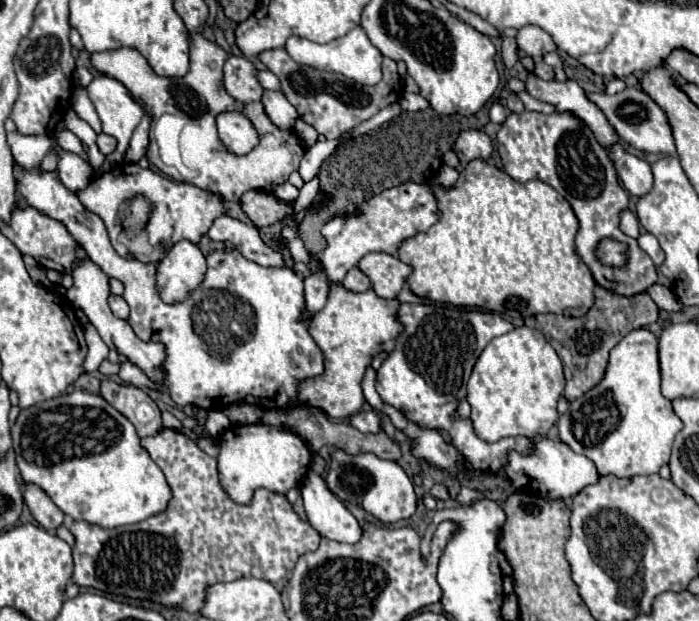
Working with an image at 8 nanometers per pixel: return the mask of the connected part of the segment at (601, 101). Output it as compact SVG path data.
M627 87L625 91L617 95L607 95L607 93L587 93L587 95L591 101L595 101L603 109L609 123L615 127L617 135L623 141L647 153L677 155L675 139L671 137L671 125L667 121L667 115L663 113L663 109L659 109L659 105L655 105L655 101L651 101L651 97L647 97L647 93L635 87Z

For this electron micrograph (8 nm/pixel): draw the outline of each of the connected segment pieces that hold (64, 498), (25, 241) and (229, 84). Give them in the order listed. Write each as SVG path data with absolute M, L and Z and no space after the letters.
M73 391L69 395L59 395L23 409L17 417L17 423L11 427L11 435L21 477L39 485L71 519L81 519L103 529L113 529L163 513L173 497L161 467L139 445L139 435L135 433L133 423L115 411L103 397L95 399L93 393Z
M27 207L27 209L15 209L13 211L13 215L11 215L11 223L7 225L7 227L1 227L1 233L5 235L5 237L9 237L11 239L11 243L23 253L23 255L31 255L33 259L37 259L41 266L49 269L55 270L60 273L69 273L71 271L71 263L77 259L77 257L87 257L85 251L83 251L83 247L81 245L77 245L77 242L69 233L67 233L67 229L59 223L59 221L55 221L55 219L51 219L51 217L47 217L47 215L43 215L43 213L39 213L37 209L33 209L33 207Z
M231 55L227 59L227 63L225 63L223 73L225 73L225 77L223 77L225 91L233 99L243 101L243 103L261 101L263 87L261 87L259 79L257 79L257 67L249 59Z

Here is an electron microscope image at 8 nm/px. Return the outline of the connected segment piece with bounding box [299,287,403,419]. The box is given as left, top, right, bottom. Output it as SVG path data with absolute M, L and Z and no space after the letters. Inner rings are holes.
M331 287L327 305L319 313L315 313L309 325L311 337L325 353L325 373L301 383L299 401L303 405L323 409L327 417L347 419L355 415L365 403L361 381L367 365L377 351L391 351L397 335L403 331L401 323L395 317L397 307L399 301L381 299L371 289L357 295L347 291L345 287Z

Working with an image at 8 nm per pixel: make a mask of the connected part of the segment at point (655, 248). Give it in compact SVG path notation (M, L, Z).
M641 233L639 235L639 247L653 259L653 263L659 267L661 263L663 263L663 259L665 259L665 253L663 253L663 249L659 247L659 241L651 235L651 233Z

